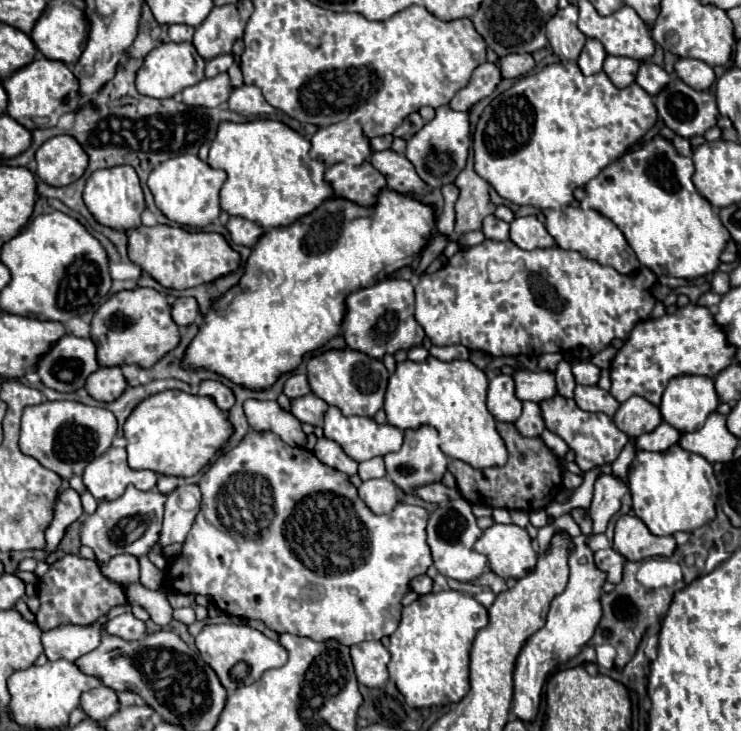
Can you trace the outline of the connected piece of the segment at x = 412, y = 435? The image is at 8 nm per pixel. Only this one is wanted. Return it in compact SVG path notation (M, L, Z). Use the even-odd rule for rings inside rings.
M420 427L416 431L404 431L404 445L400 451L388 453L384 457L386 475L402 493L414 493L418 487L442 481L450 459L440 449L438 431L432 427Z

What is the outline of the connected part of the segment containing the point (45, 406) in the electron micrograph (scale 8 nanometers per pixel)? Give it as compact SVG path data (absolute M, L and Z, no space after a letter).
M44 401L30 405L22 413L20 449L40 461L46 469L58 473L62 479L82 475L84 467L100 457L116 437L116 419L104 407L88 407L76 401Z

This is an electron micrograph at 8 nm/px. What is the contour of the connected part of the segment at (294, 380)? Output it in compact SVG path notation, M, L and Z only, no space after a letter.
M292 375L284 385L284 395L288 399L298 399L298 397L304 397L308 393L310 393L310 385L308 385L306 375Z

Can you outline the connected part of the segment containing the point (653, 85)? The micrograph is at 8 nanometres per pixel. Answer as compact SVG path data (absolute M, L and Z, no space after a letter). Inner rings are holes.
M642 63L640 71L636 75L636 83L648 95L656 95L658 91L662 91L662 87L666 87L666 83L670 83L670 77L662 67L658 67L654 63Z

